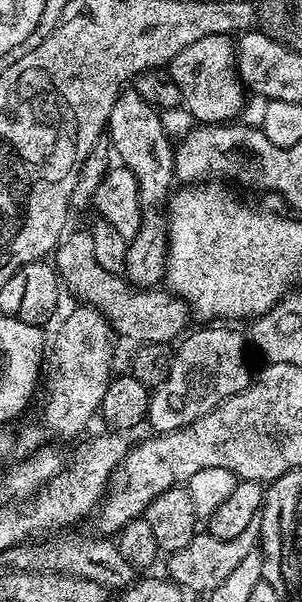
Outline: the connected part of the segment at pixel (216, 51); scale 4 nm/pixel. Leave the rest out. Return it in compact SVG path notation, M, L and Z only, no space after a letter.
M211 35L186 45L170 64L180 90L180 102L200 125L219 125L235 120L246 104L246 88L236 70L236 49L227 35Z

